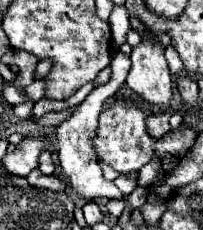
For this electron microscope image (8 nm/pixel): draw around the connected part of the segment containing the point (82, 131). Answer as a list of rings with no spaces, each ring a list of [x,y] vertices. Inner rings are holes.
[[[118,52],[110,64],[112,68],[112,78],[108,84],[104,86],[98,86],[94,88],[86,100],[72,112],[70,118],[66,118],[64,122],[60,122],[56,126],[56,140],[58,140],[58,160],[60,160],[60,176],[68,182],[68,186],[82,198],[88,198],[88,200],[94,200],[94,198],[116,198],[116,200],[126,200],[126,194],[122,194],[114,182],[106,180],[102,176],[102,170],[96,162],[96,152],[92,150],[92,134],[96,130],[96,122],[98,122],[98,114],[102,112],[102,106],[104,102],[114,96],[120,86],[126,82],[126,76],[128,76],[128,70],[130,70],[130,58],[122,52]]]

